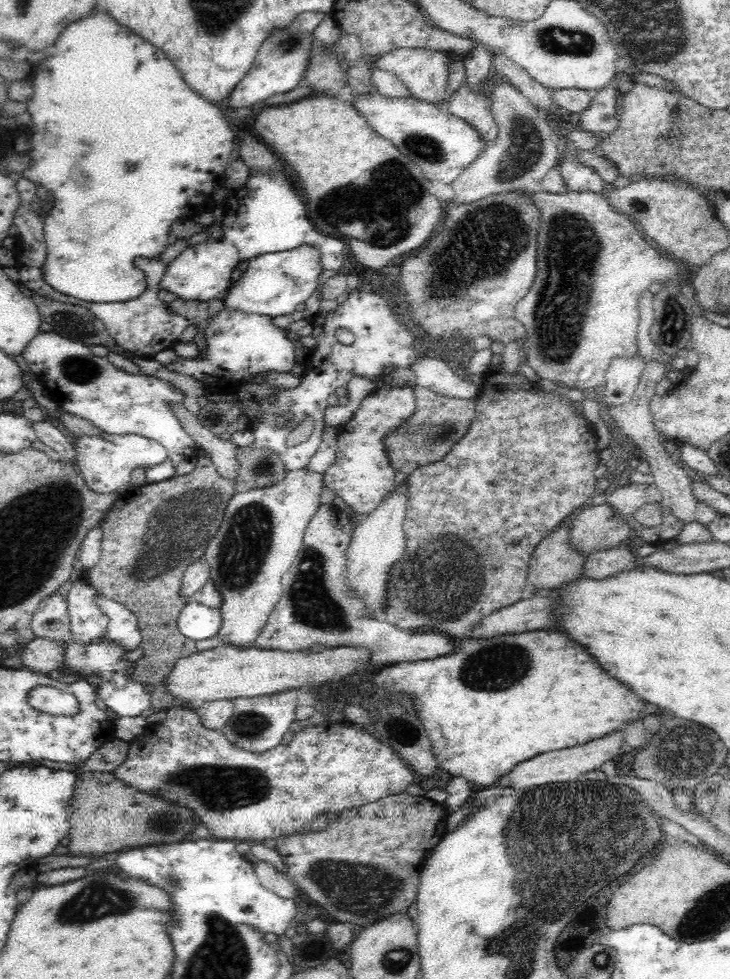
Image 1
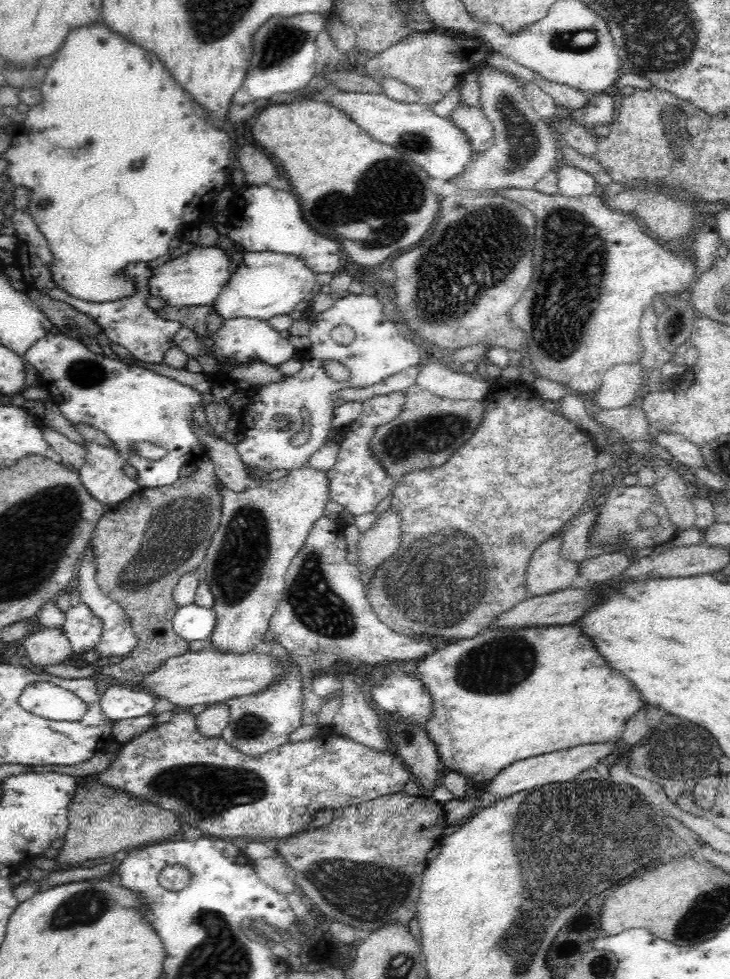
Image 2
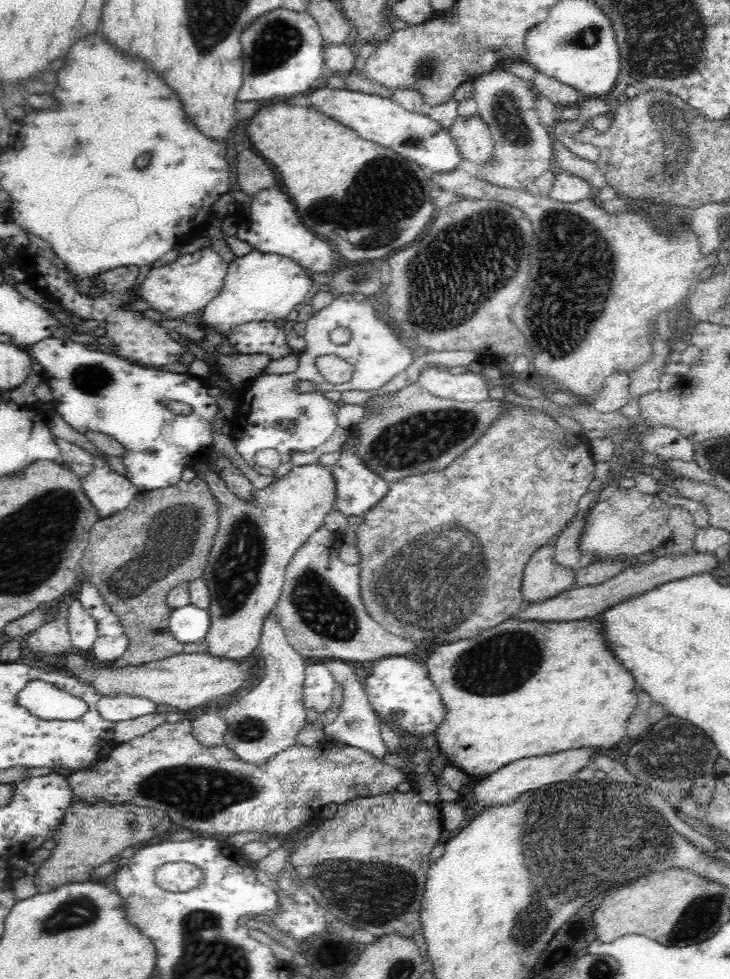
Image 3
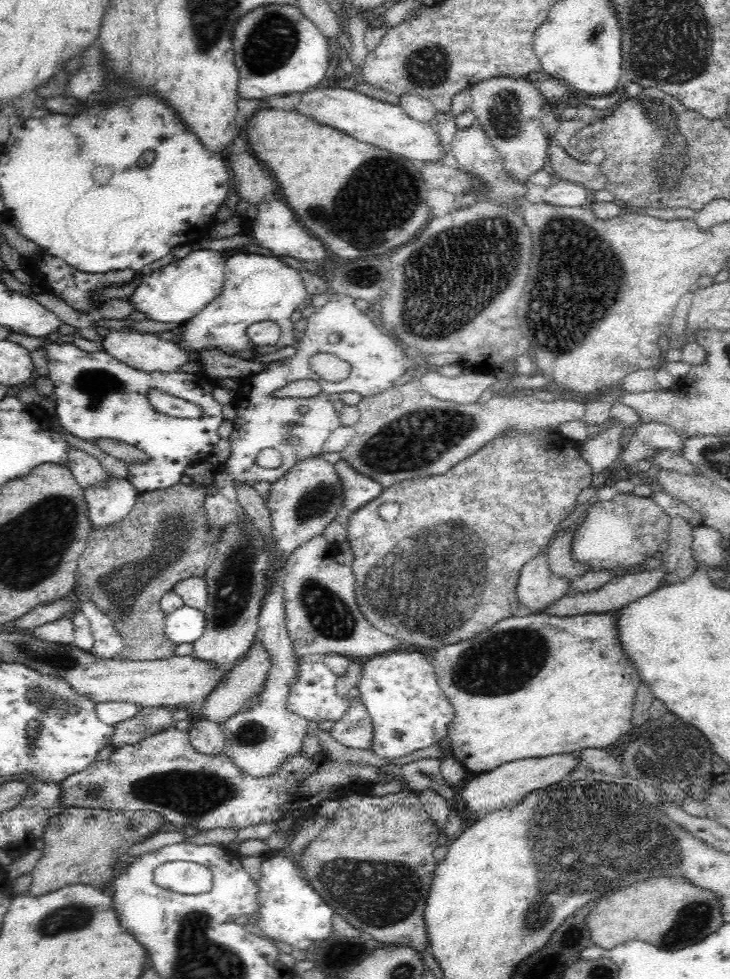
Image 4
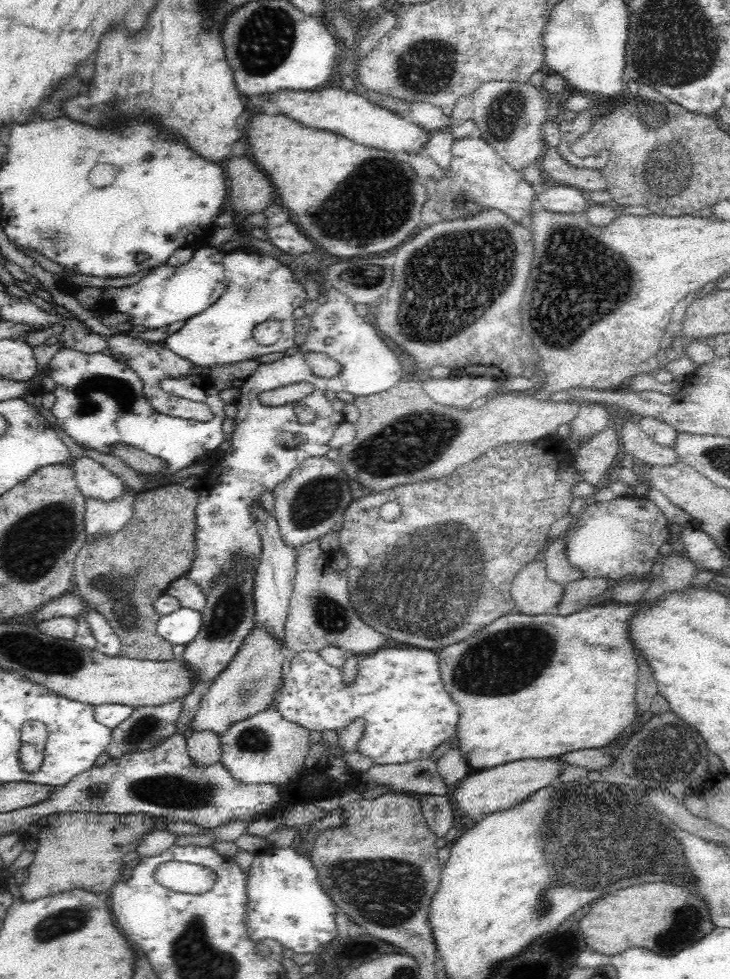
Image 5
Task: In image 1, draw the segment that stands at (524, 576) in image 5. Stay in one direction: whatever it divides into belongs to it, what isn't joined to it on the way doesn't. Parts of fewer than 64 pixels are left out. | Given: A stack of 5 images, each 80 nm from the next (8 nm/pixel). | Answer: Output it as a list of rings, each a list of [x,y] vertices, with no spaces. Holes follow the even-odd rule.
[[[560,526],[536,545],[527,581],[534,586],[535,594],[552,594],[582,576],[584,560],[582,553],[576,553],[570,547],[568,527]]]

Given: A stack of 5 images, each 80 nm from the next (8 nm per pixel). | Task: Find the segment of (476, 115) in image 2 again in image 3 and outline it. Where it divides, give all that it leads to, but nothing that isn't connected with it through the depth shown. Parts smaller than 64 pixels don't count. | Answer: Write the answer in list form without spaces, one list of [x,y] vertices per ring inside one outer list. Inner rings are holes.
[[[480,116],[469,119],[458,117],[449,133],[454,145],[458,147],[460,160],[475,162],[480,164],[481,168],[491,163],[495,144]]]

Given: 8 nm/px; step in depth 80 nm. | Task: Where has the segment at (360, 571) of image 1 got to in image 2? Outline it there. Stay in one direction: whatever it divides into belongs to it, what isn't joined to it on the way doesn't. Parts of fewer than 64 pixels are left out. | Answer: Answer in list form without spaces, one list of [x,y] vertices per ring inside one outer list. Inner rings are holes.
[[[390,507],[377,517],[375,523],[358,539],[363,584],[368,582],[368,572],[374,570],[380,562],[384,562],[390,554],[394,554],[400,546],[400,517],[398,511]]]

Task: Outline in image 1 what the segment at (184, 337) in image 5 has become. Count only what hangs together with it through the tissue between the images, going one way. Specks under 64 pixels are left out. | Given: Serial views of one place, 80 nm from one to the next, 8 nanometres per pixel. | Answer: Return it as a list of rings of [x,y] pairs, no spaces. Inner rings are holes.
[[[306,245],[287,251],[250,258],[246,270],[231,282],[227,292],[222,295],[224,309],[271,318],[292,314],[298,304],[306,303],[318,291],[318,276],[323,272],[319,264],[319,251]]]

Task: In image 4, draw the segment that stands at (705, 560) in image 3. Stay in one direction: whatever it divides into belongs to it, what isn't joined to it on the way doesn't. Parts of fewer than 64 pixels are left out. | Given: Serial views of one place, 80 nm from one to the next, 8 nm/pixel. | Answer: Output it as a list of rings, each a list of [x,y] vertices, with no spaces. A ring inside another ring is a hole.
[[[664,569],[658,570],[636,570],[626,572],[623,576],[613,576],[610,582],[601,586],[597,591],[587,593],[568,593],[560,600],[552,603],[545,612],[554,616],[576,616],[576,614],[588,614],[588,612],[608,612],[611,610],[620,610],[628,603],[636,602],[644,595],[650,594],[656,590],[656,586],[664,580]]]

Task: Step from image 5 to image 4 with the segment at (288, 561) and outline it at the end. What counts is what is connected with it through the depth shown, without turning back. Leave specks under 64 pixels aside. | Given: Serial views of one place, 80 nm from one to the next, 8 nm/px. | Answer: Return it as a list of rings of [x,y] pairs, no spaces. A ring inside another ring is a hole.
[[[240,486],[237,488],[239,505],[245,510],[246,516],[250,518],[256,531],[262,535],[264,549],[268,551],[272,566],[268,568],[266,574],[266,586],[264,586],[264,598],[260,604],[258,612],[258,622],[255,640],[261,642],[267,648],[271,658],[272,670],[266,680],[266,690],[260,696],[260,704],[254,710],[248,710],[244,714],[236,714],[230,717],[224,724],[225,744],[223,753],[232,759],[232,763],[242,771],[242,773],[254,777],[264,778],[279,771],[279,768],[295,754],[303,752],[303,741],[309,730],[308,721],[300,716],[295,716],[287,710],[287,699],[291,690],[291,685],[297,680],[296,663],[297,656],[292,651],[288,629],[286,628],[285,600],[283,597],[283,584],[286,569],[285,562],[277,550],[277,544],[273,540],[273,522],[271,514],[264,499],[256,492],[254,487]]]

